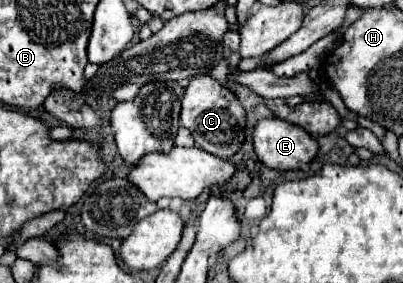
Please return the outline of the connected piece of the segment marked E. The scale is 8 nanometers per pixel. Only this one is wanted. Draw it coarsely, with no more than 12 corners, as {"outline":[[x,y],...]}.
{"outline":[[270,117],[254,127],[266,167],[312,163],[318,143],[302,127]]}

